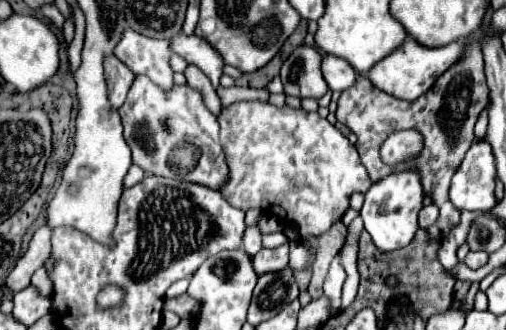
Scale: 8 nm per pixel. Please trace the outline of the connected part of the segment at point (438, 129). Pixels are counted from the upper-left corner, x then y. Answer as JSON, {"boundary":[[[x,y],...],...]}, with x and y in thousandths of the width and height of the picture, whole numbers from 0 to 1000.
{"boundary":[[[935,127],[935,139],[923,152],[923,170],[907,182],[903,200],[887,206],[868,242],[856,255],[856,267],[836,285],[832,297],[816,309],[800,309],[792,297],[781,297],[725,242],[725,230],[709,230],[702,261],[682,273],[670,297],[670,327],[666,327],[666,364],[678,370],[702,412],[706,412],[706,455],[713,473],[713,491],[721,497],[733,545],[753,545],[773,521],[777,503],[757,497],[753,485],[753,436],[765,424],[769,406],[789,400],[789,394],[824,394],[836,412],[836,455],[804,491],[804,503],[824,503],[836,515],[836,570],[844,570],[844,588],[856,600],[856,612],[868,624],[872,655],[860,673],[860,691],[844,691],[844,709],[852,715],[848,727],[875,727],[891,691],[907,679],[911,636],[903,636],[891,606],[887,606],[887,564],[891,539],[899,533],[907,497],[915,491],[915,473],[931,448],[939,406],[935,382],[947,358],[947,339],[962,321],[966,309],[966,267],[958,248],[958,194],[955,194],[955,164],[947,133]]]}

